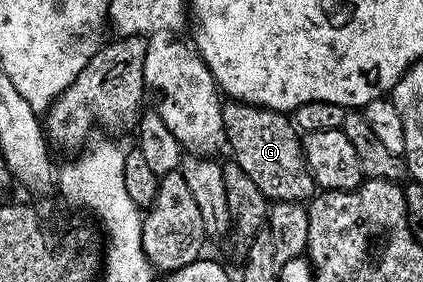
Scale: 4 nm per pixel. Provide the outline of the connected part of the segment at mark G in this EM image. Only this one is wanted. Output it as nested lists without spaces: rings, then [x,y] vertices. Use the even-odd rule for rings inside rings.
[[[227,102],[223,106],[223,129],[227,135],[226,147],[231,147],[235,155],[233,163],[257,182],[257,190],[261,190],[268,201],[307,202],[316,195],[317,185],[303,157],[300,133],[284,113],[257,108],[254,104]]]

